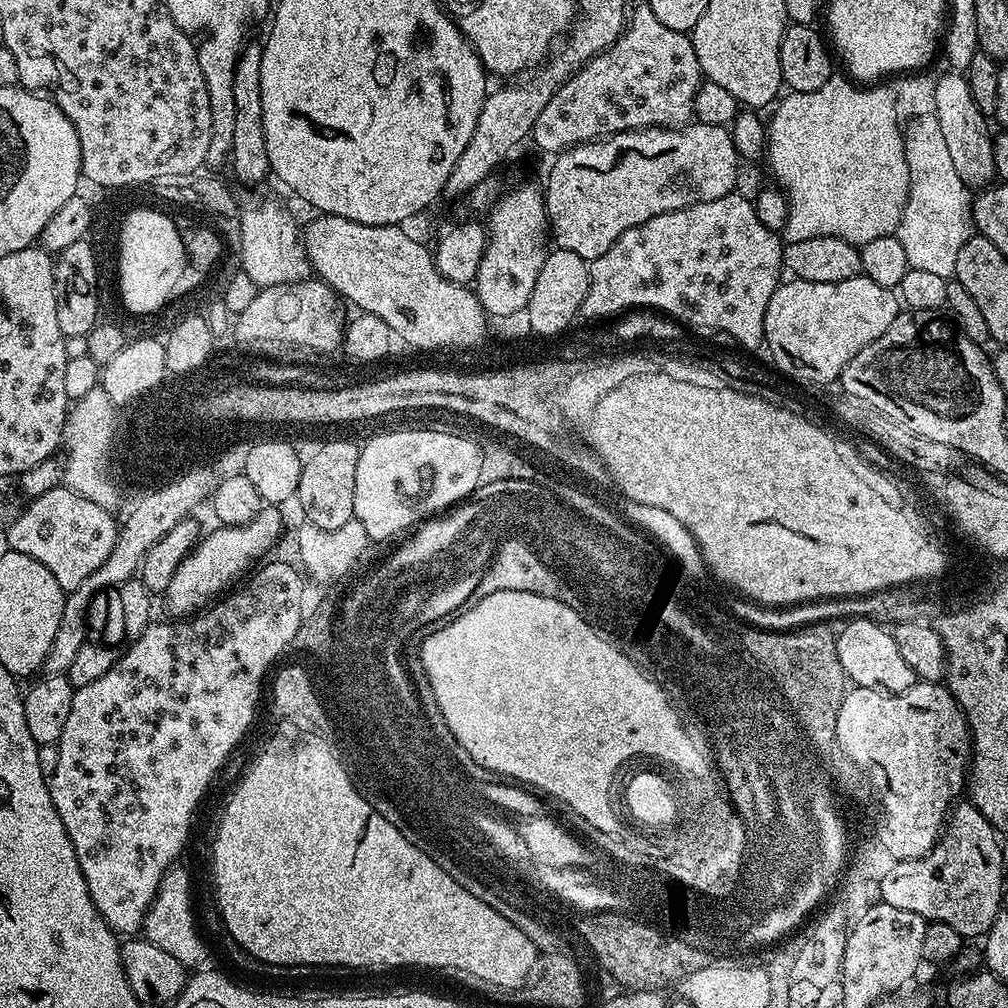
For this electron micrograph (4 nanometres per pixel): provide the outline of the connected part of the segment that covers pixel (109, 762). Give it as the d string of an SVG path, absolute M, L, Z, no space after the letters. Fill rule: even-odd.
M295 563L294 565L267 564L263 565L265 568L261 572L253 571L247 577L249 580L245 588L237 587L231 594L217 599L207 610L191 618L168 618L165 619L165 624L149 623L144 631L131 641L132 645L117 655L116 665L113 668L106 670L106 674L102 674L94 682L90 682L90 686L82 686L72 693L70 715L62 730L60 743L56 745L58 766L48 780L48 789L50 798L54 802L54 810L62 818L62 826L66 826L66 834L70 834L74 854L78 854L78 866L82 866L82 878L86 878L86 890L90 890L90 898L98 914L117 934L123 932L136 934L141 931L144 913L155 900L162 878L168 873L168 869L179 861L176 859L184 852L184 843L187 842L188 831L192 828L192 815L195 814L200 799L207 794L212 779L221 775L220 767L224 762L224 752L235 753L239 749L240 739L247 734L248 727L256 716L256 703L260 700L260 687L264 684L264 675L267 674L268 667L280 655L283 657L287 653L293 629L306 617L303 611L296 612L296 603L306 596L305 577L301 569Z

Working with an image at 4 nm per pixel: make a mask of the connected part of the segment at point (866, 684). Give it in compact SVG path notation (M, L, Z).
M852 620L844 625L843 638L834 641L834 659L841 663L847 679L861 688L879 688L886 692L901 692L917 683L914 670L902 658L898 646L894 643L891 631L874 620Z

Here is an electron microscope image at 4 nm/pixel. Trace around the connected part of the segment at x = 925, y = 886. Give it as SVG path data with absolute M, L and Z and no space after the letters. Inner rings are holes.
M965 802L965 804L957 803L955 807L948 813L948 818L944 826L943 832L940 834L940 839L936 841L934 847L931 848L926 855L917 860L898 860L892 870L887 871L884 878L880 880L881 884L881 901L890 906L898 906L898 910L910 910L910 914L918 914L926 921L946 922L946 926L954 926L954 930L958 930L958 934L965 938L971 936L983 937L992 929L994 918L1000 909L1000 903L1006 898L1004 892L1004 848L1000 845L1002 839L1001 833L995 828L987 818L976 808L975 804Z

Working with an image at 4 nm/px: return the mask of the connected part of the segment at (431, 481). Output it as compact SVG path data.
M400 428L397 432L380 432L377 436L372 436L368 441L363 441L360 457L358 458L358 474L354 478L354 510L356 511L355 519L362 522L366 530L369 541L388 540L391 536L396 536L399 532L407 533L415 529L421 522L443 513L444 507L449 500L455 500L457 496L471 497L476 489L482 483L480 471L482 470L484 456L480 448L472 440L467 440L464 436L455 436L452 432L439 432L436 428Z

